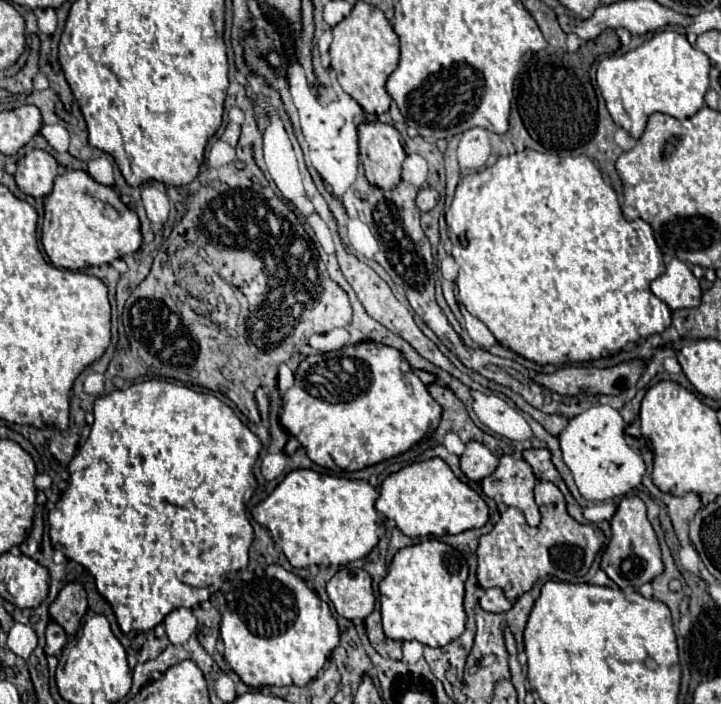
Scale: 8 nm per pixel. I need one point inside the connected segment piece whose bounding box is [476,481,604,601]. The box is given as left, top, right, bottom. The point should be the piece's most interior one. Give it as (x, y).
(514, 556)

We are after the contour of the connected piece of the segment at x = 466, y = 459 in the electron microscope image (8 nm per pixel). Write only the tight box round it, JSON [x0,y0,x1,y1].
[460,441,498,481]

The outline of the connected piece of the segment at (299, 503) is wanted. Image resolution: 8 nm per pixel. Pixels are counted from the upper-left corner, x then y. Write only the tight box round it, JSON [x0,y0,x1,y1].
[252,469,386,567]

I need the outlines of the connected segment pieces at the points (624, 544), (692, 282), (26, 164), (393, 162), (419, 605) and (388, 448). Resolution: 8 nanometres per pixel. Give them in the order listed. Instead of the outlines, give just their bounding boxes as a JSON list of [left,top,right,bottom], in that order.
[[602,495,664,591],[652,259,702,309],[14,149,58,197],[358,123,406,189],[378,539,468,647],[280,341,442,471]]

